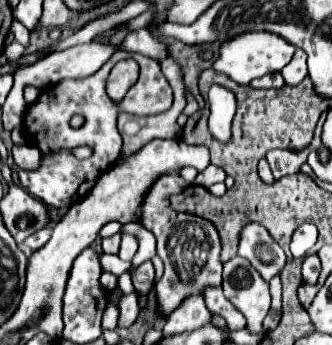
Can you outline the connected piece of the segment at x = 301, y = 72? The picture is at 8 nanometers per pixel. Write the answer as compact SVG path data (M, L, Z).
M296 50L294 58L290 60L290 64L284 66L282 76L284 76L286 84L300 84L300 82L308 76L308 70L306 70L306 54L304 54L304 50Z

